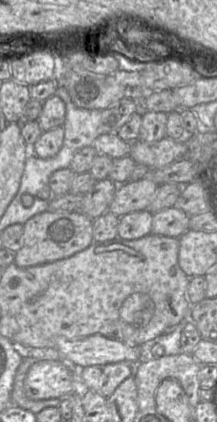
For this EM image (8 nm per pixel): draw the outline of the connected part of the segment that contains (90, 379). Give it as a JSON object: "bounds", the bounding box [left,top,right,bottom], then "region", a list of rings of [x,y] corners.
{"bounds":[82,361,134,398],"region":[[[126,361],[82,368],[82,387],[108,398],[116,388],[134,373],[134,365]]]}

